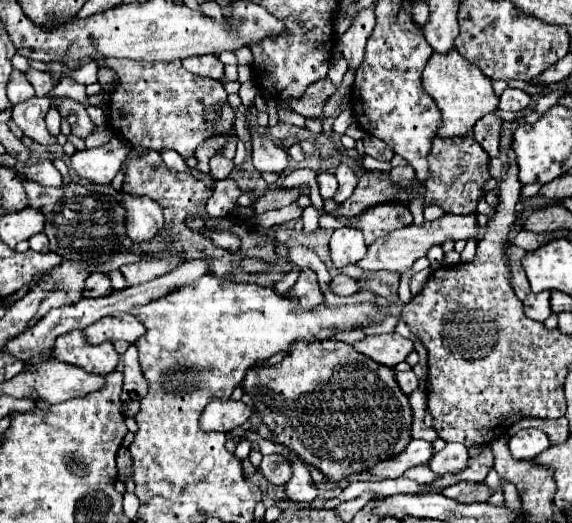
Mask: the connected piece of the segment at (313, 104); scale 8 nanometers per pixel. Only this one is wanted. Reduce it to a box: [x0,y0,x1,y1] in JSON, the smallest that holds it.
[287,79,337,117]

